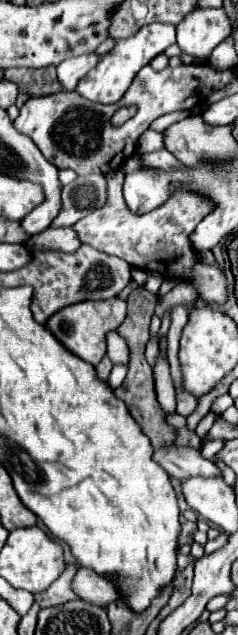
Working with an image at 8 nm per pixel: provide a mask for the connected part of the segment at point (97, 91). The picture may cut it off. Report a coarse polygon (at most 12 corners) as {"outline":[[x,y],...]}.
{"outline":[[147,24],[115,48],[75,90],[113,104],[135,72],[175,44],[173,24]]}

